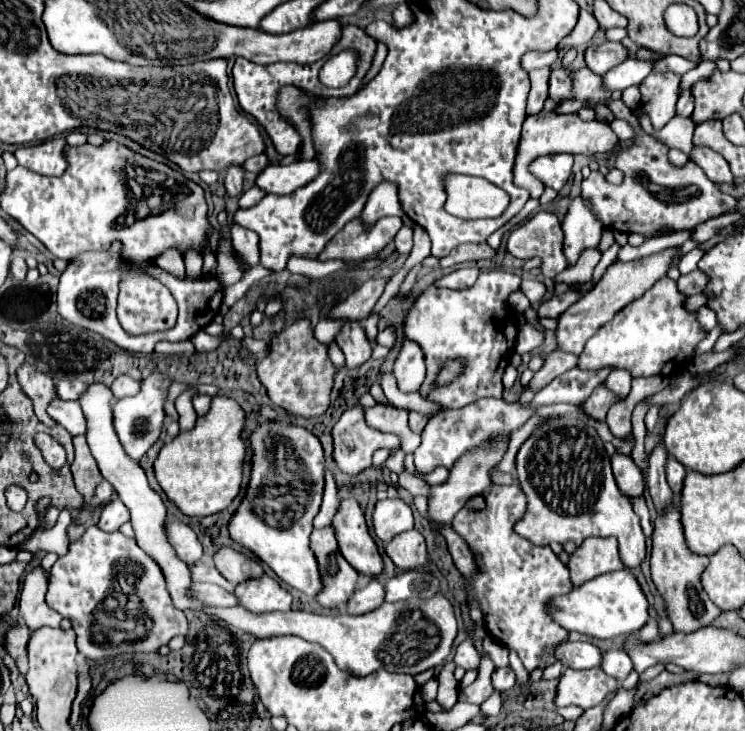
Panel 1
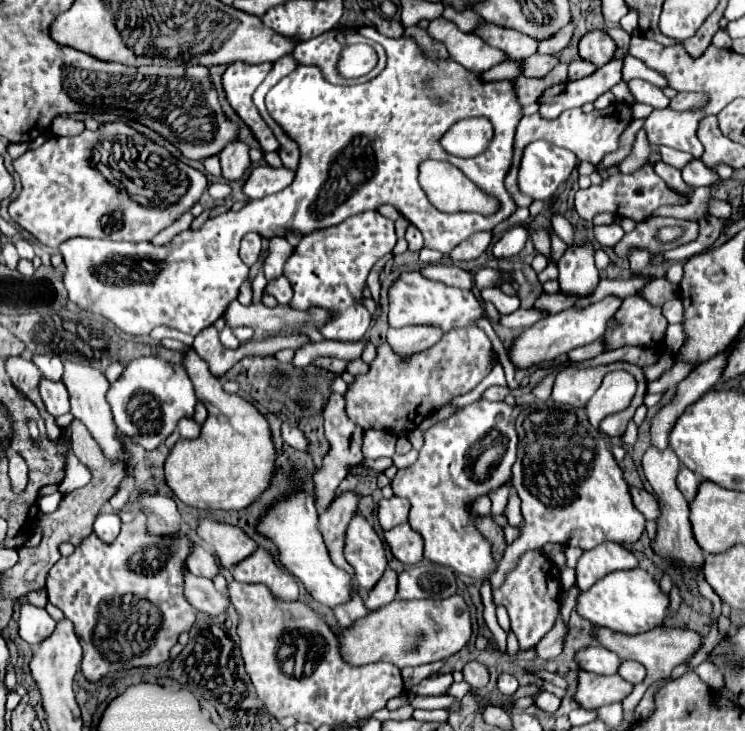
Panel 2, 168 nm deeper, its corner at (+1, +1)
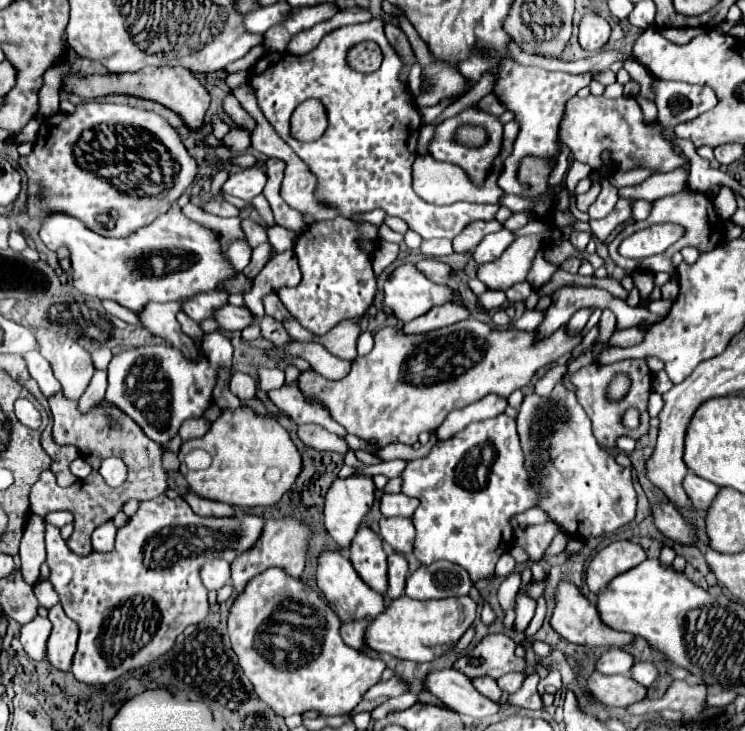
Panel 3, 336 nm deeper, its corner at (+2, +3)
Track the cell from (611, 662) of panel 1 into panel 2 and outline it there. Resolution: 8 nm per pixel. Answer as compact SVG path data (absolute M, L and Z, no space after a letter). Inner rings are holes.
M624 660L624 662L618 666L618 674L620 674L624 680L628 680L630 684L638 684L638 682L644 680L646 670L644 670L642 664L638 664L638 662L634 662L634 660Z

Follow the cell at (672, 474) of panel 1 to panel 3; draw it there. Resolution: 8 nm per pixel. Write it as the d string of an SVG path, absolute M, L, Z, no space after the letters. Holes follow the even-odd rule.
M687 474L683 486L685 486L685 490L687 490L687 494L689 494L689 500L691 500L691 504L693 504L693 508L695 508L697 512L709 510L711 502L715 500L717 492L721 490L721 488L717 488L713 482L703 480L703 478L695 476L695 474Z

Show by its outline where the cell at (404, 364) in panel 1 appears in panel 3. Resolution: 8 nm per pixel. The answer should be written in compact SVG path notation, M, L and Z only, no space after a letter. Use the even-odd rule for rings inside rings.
M447 302L447 304L441 304L441 306L433 306L427 314L407 322L403 326L403 332L405 334L421 334L421 332L437 330L437 328L443 328L443 326L451 326L459 320L465 320L469 314L471 312L465 306Z

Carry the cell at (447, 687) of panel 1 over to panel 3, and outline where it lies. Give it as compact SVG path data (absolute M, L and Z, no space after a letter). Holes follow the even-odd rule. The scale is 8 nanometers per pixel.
M391 678L387 682L379 682L371 690L365 692L365 700L375 700L379 696L401 696L407 692L407 684L401 682L399 678Z

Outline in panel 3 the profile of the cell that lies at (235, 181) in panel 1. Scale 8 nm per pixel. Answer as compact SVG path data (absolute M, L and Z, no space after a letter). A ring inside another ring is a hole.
M231 128L225 138L223 138L223 144L225 148L229 148L231 152L245 152L249 146L251 146L251 140L249 140L249 132L245 128Z

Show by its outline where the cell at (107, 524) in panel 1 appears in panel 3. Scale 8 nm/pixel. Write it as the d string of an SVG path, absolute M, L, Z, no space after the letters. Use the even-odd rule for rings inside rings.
M105 522L101 526L95 528L93 532L93 550L95 552L109 552L113 550L113 542L115 542L115 524L113 522Z

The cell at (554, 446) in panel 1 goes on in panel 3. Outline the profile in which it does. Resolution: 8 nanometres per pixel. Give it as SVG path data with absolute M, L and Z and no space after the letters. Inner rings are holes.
M557 382L549 398L525 396L517 416L517 432L533 484L549 492L539 506L565 534L585 540L615 532L635 518L637 495L631 469L619 466L595 442L589 416L563 382Z

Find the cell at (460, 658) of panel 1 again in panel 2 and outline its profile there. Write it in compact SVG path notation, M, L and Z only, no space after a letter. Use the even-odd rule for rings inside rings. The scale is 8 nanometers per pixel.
M468 662L462 672L464 672L464 680L472 688L480 688L480 686L486 686L488 684L488 670L480 662Z

